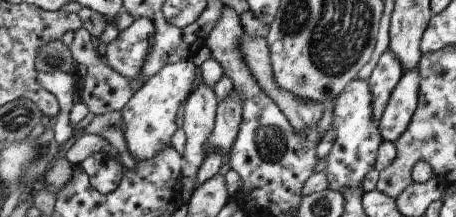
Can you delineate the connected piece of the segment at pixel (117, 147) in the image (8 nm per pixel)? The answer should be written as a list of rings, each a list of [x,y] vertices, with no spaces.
[[[119,111],[95,115],[92,117],[92,121],[84,127],[84,133],[100,135],[116,151],[116,155],[118,155],[118,159],[120,159],[124,168],[128,171],[134,169],[136,163],[130,157],[126,143],[124,143],[124,137],[122,137],[122,117]]]

